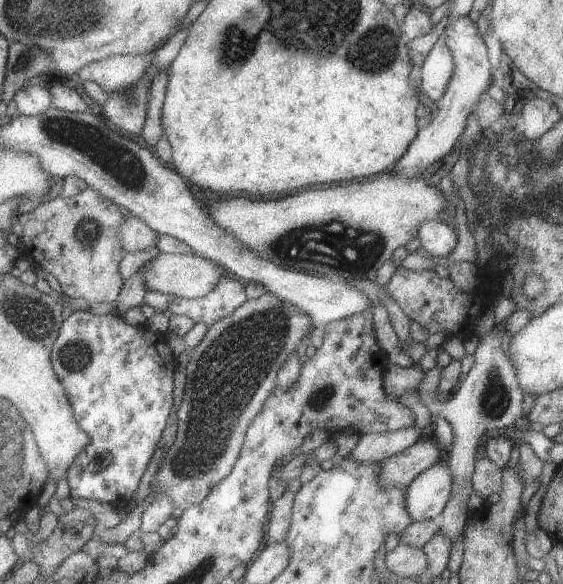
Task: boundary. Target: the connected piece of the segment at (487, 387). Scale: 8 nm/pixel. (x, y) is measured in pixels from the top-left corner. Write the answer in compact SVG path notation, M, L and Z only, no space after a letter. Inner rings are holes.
M497 332L498 336L486 336L482 342L478 343L478 346L476 347L474 353L473 353L473 363L470 367L470 369L468 370L467 374L465 375L465 378L462 379L460 387L458 388L458 390L456 390L456 392L454 392L454 394L452 395L452 397L449 400L444 400L444 402L440 402L440 400L436 399L436 394L434 395L428 395L428 394L421 394L418 391L418 397L419 399L423 402L422 404L424 406L427 407L427 409L431 412L431 416L432 419L435 418L435 416L439 416L440 419L444 419L446 420L446 422L448 422L448 424L450 425L451 428L451 434L453 435L453 437L451 438L451 445L449 447L449 450L447 451L447 456L448 456L448 460L447 460L447 469L448 472L451 474L451 489L449 490L449 495L446 501L446 504L444 505L444 508L442 509L442 512L440 514L440 517L438 519L439 521L439 525L440 525L440 530L444 531L444 534L451 540L451 546L453 545L453 543L456 541L456 539L458 538L459 535L464 535L464 528L465 528L465 522L467 521L467 500L469 497L469 492L472 490L471 488L471 476L473 473L473 466L474 466L474 452L476 452L476 446L478 446L478 441L480 440L481 436L485 435L494 435L497 433L501 433L502 430L509 430L512 429L512 424L514 422L514 420L516 420L519 416L522 415L522 410L520 409L520 406L522 406L522 393L523 390L520 388L520 385L518 384L517 378L516 378L516 371L514 370L514 367L512 366L512 364L510 364L509 359L504 356L502 350L500 349L500 335L501 332Z

